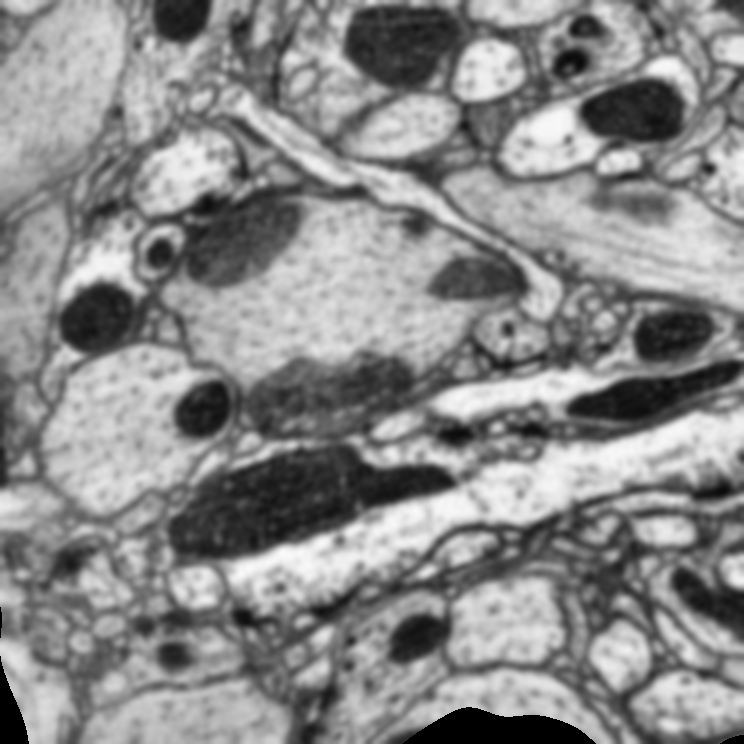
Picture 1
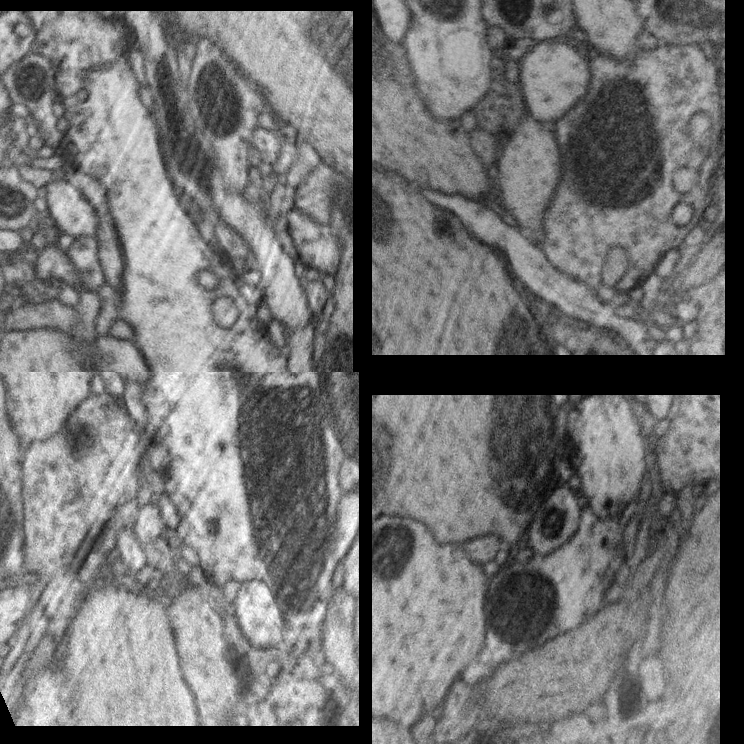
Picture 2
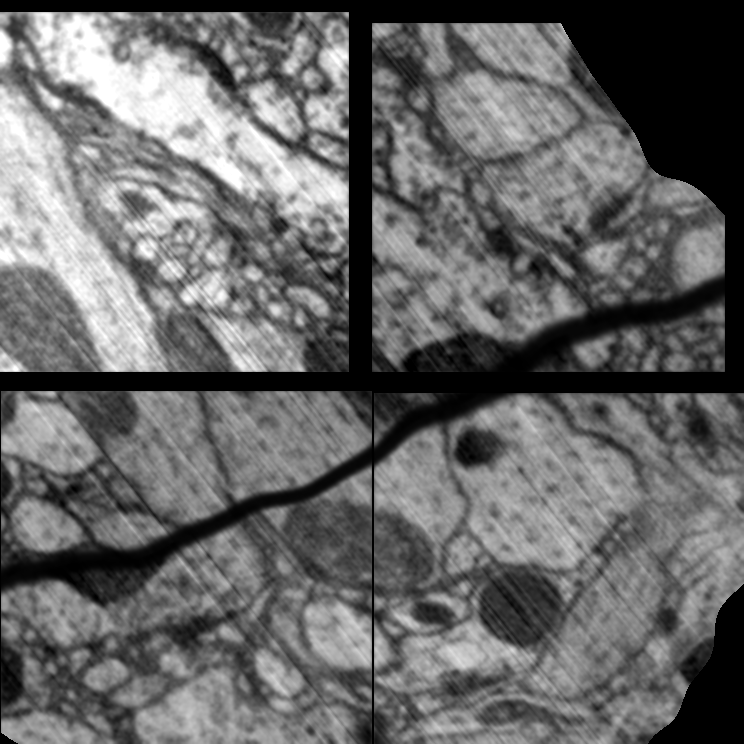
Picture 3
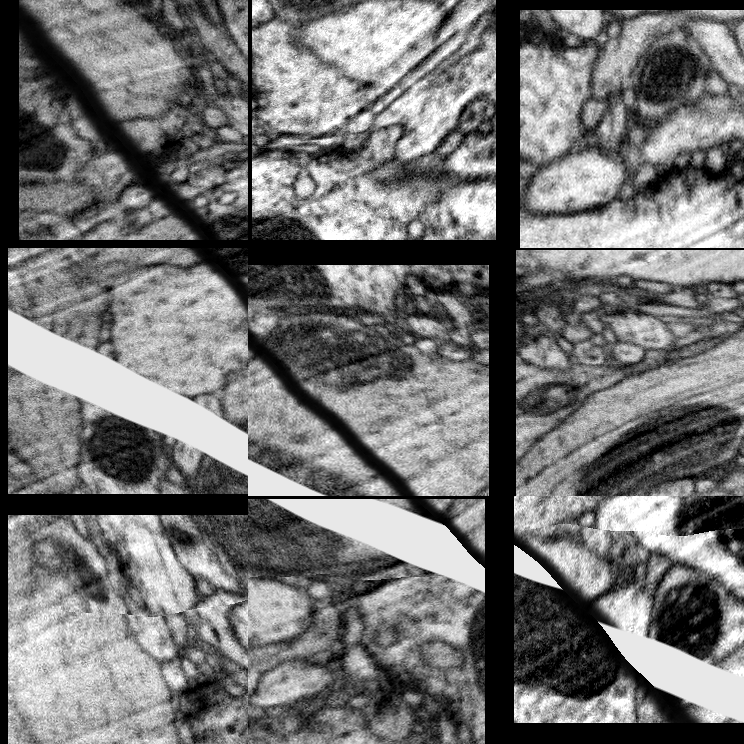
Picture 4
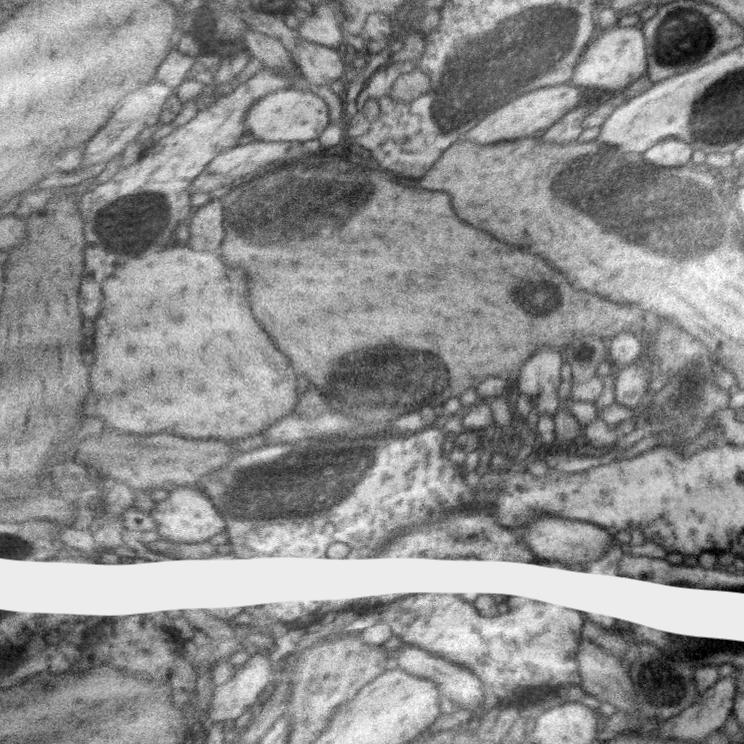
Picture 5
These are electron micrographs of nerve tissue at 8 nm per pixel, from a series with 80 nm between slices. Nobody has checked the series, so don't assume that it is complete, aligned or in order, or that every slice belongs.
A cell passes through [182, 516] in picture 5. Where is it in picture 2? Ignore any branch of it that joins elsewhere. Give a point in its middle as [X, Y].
[257, 611]

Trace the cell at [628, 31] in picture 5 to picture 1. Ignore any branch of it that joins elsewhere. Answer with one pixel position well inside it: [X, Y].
[489, 68]

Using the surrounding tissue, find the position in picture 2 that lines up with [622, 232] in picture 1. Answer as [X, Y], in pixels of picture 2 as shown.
[329, 81]

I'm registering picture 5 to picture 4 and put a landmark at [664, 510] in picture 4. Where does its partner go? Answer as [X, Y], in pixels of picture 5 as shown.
[667, 119]

